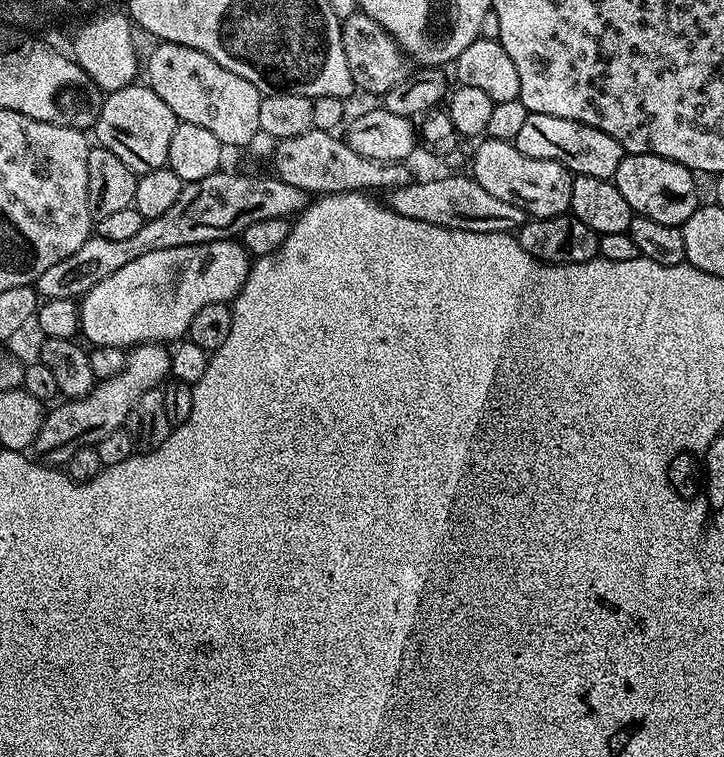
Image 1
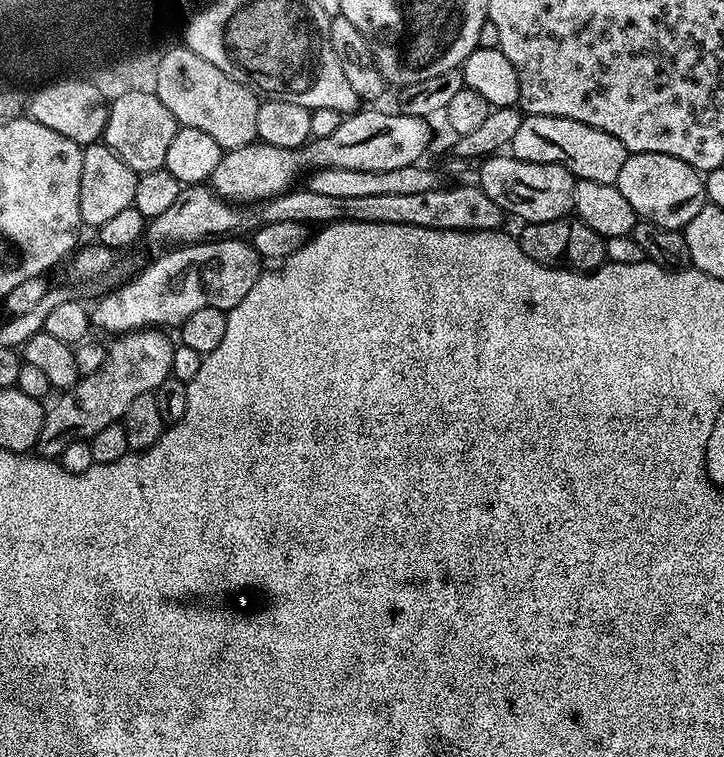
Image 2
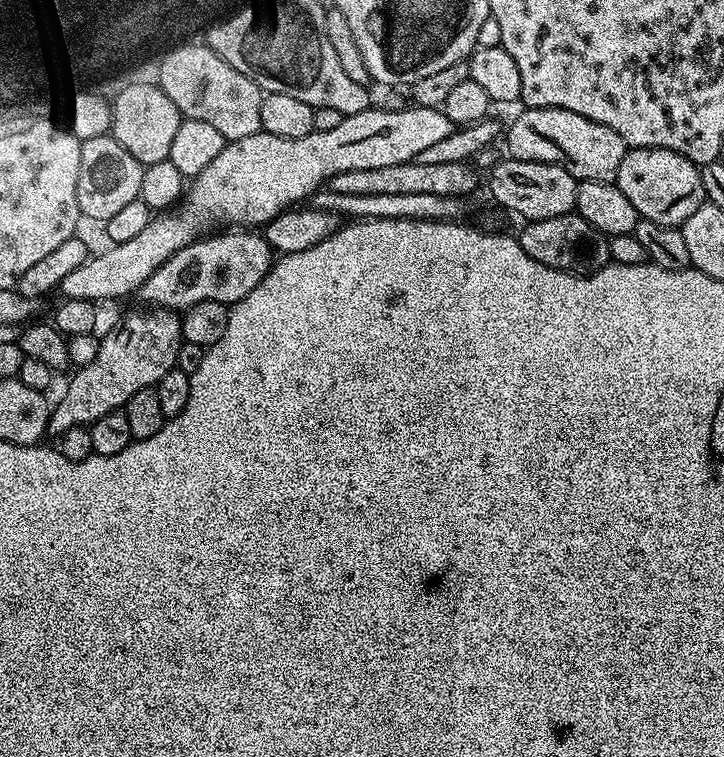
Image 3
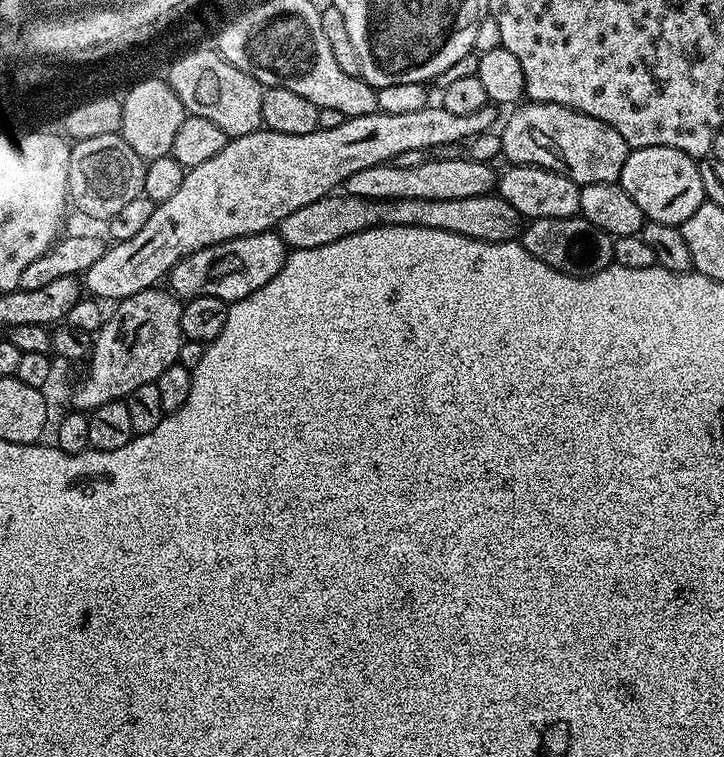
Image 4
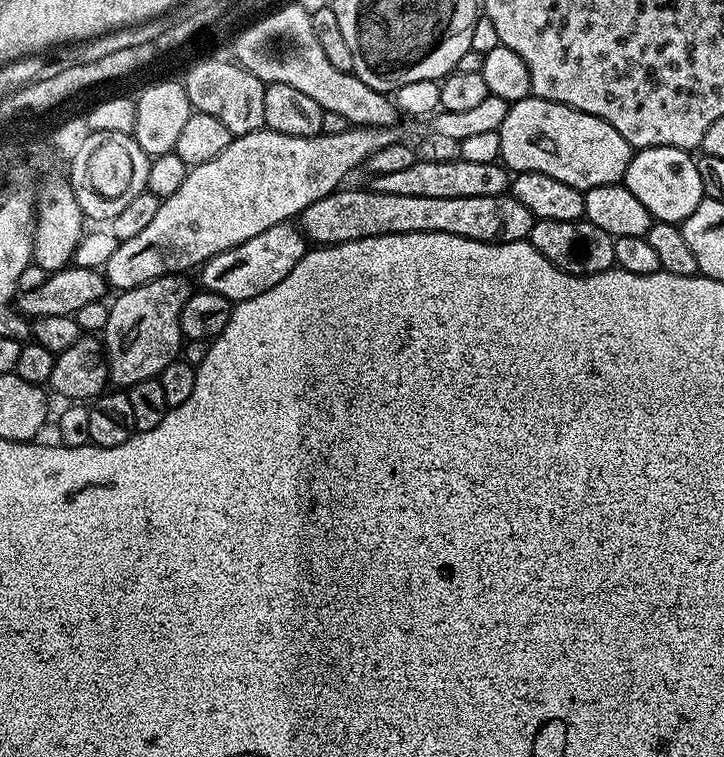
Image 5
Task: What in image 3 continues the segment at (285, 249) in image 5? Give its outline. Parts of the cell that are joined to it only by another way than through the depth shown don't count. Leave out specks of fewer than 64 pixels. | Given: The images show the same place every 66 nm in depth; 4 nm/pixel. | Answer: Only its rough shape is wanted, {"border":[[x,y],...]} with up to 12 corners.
{"border":[[228,230],[178,250],[145,305],[237,304],[274,263],[263,235]]}

